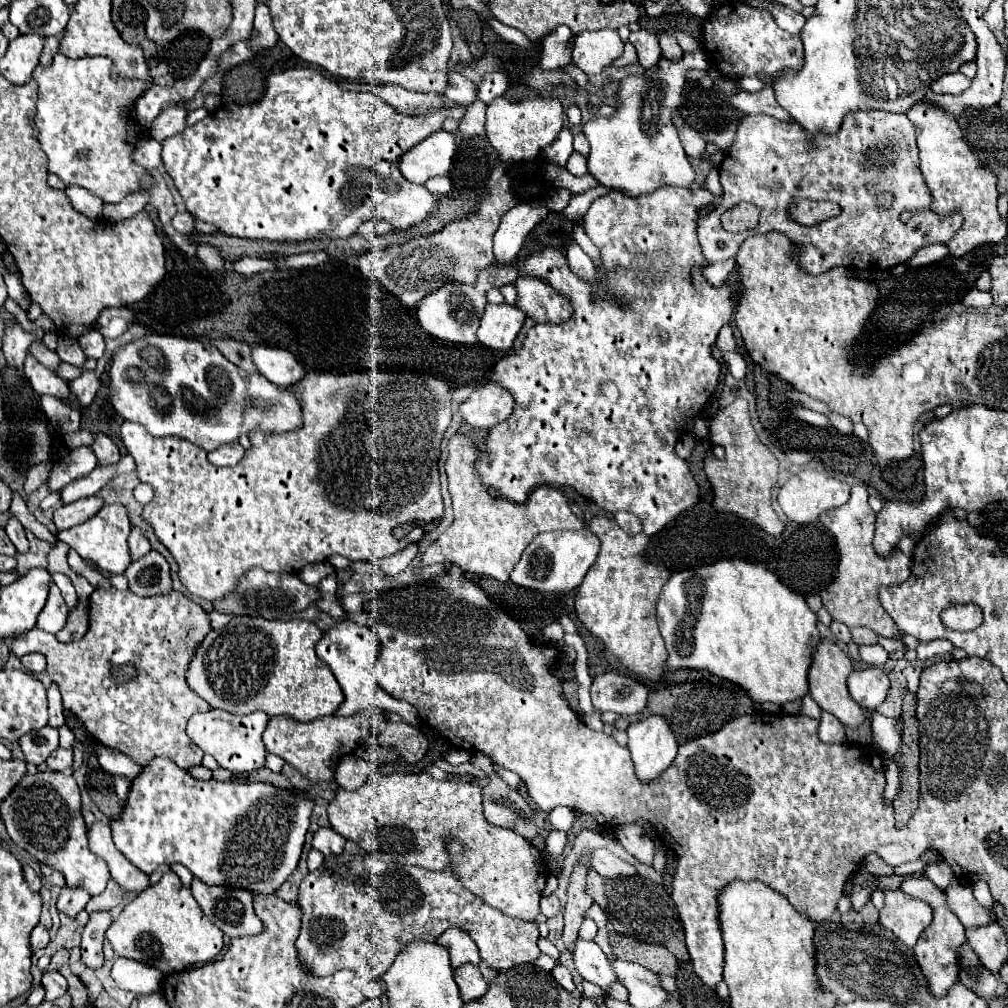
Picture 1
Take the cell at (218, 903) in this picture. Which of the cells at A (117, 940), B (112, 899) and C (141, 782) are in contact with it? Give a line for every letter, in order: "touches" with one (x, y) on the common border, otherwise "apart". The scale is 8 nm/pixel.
A: touches (203, 912)
B: apart
C: touches (226, 885)

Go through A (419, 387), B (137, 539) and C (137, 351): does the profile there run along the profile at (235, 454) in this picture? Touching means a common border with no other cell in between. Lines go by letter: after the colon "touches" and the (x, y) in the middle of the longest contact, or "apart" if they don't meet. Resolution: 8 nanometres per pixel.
A: touches (223, 466)
B: apart
C: touches (220, 445)

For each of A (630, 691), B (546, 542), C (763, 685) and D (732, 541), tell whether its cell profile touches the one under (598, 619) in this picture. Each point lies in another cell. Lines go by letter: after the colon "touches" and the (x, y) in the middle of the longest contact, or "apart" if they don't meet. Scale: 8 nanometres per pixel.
A: touches (631, 674)
B: touches (598, 552)
C: touches (665, 647)
D: touches (651, 562)

